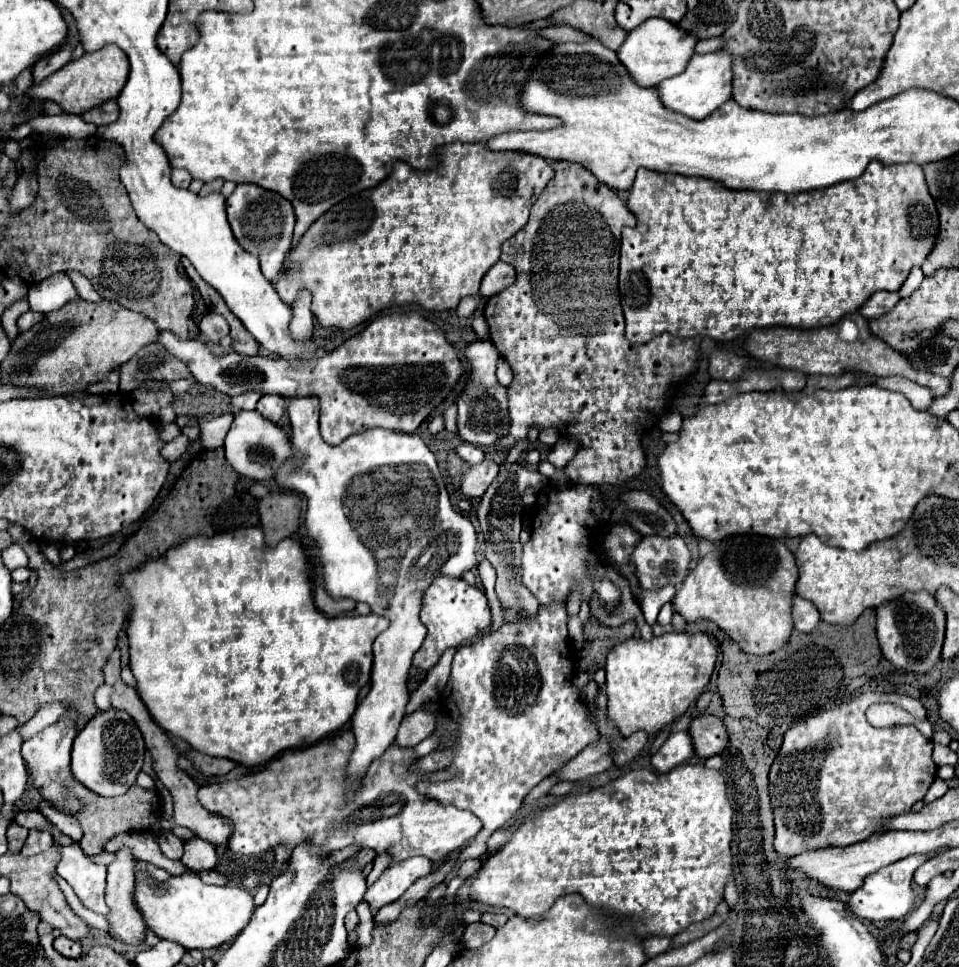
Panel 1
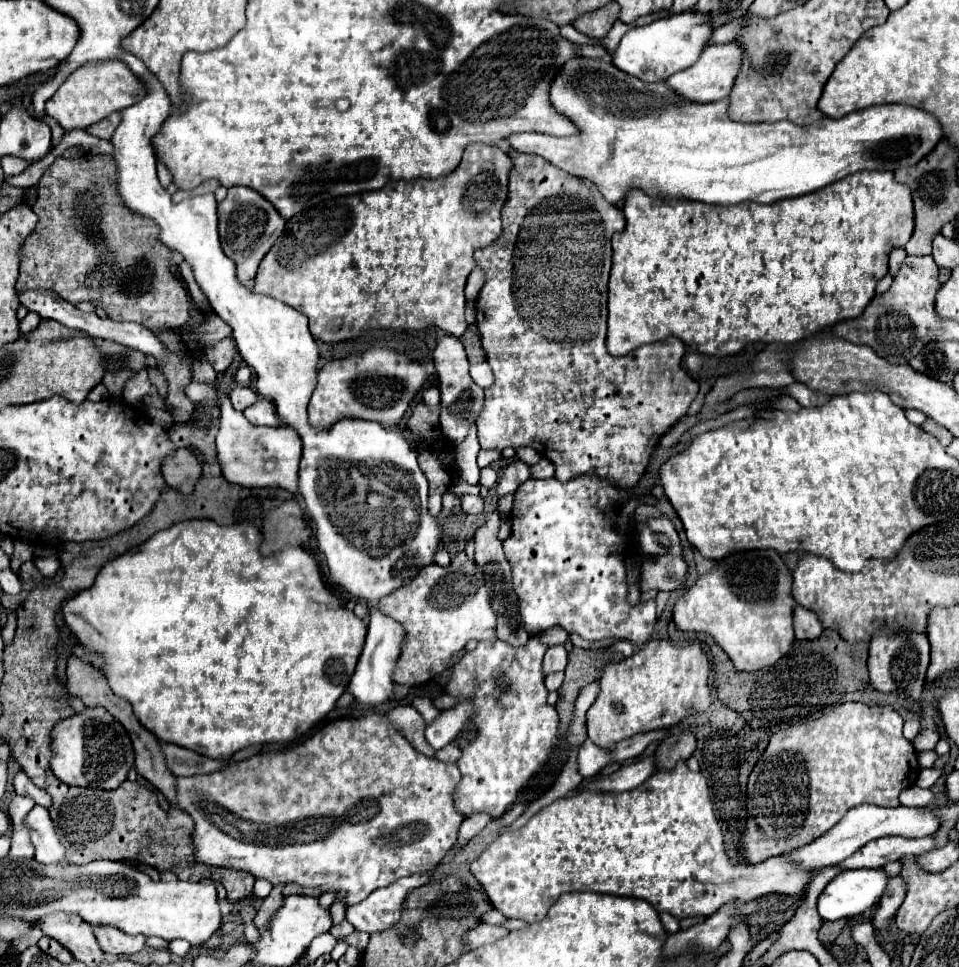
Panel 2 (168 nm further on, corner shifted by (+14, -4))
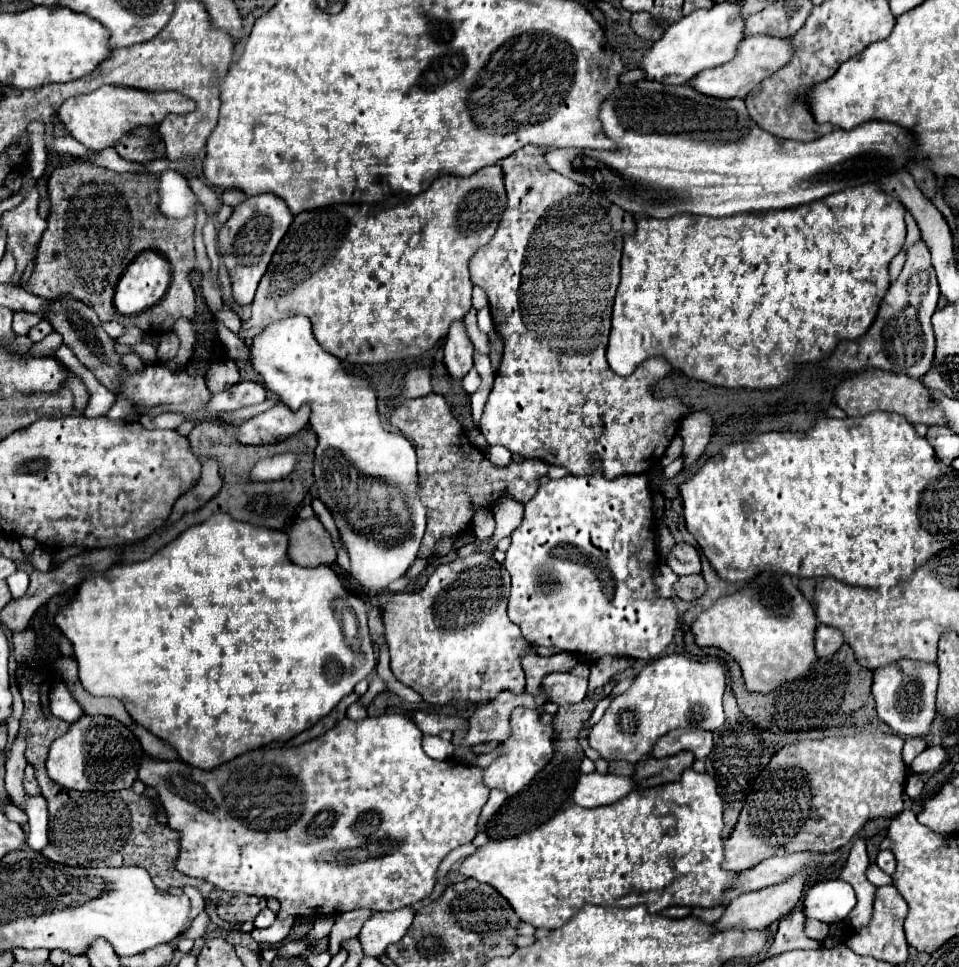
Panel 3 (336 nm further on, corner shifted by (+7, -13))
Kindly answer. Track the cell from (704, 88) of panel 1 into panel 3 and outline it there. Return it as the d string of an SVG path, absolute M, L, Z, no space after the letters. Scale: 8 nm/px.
M748 36L736 58L730 62L704 70L692 80L692 86L700 90L702 94L708 94L712 98L746 98L750 90L754 90L764 78L770 78L774 72L778 72L794 54L792 38L772 38L772 36Z

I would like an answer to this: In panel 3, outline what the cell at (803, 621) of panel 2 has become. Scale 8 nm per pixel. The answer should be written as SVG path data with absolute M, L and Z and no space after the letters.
M824 624L816 628L816 654L820 658L828 658L836 654L844 642L846 642L844 634L838 628L824 626Z

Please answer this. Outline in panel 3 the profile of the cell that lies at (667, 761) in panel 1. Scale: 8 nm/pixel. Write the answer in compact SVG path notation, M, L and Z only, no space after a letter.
M582 774L576 790L572 794L574 802L582 808L598 808L606 804L614 804L632 792L636 786L630 776L614 776L614 774Z

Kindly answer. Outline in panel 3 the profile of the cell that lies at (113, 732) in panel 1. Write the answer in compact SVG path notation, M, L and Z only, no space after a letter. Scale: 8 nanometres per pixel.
M80 716L70 730L50 746L46 768L50 778L70 790L122 790L130 788L138 776L142 746L122 722L108 716Z

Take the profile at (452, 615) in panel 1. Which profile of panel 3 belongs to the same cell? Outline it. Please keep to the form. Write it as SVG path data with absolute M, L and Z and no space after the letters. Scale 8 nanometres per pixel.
M470 554L456 558L450 564L438 566L428 578L424 590L416 594L392 594L382 610L386 640L390 648L390 668L394 676L416 690L430 704L446 704L450 700L464 700L474 704L488 704L500 692L524 692L522 656L534 652L532 644L524 640L520 628L510 622L506 608L510 596L510 574L488 554Z

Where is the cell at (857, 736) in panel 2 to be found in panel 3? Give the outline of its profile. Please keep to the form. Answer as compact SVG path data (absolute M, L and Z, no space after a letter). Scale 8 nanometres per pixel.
M874 730L850 736L830 736L822 740L800 740L784 746L772 756L768 766L756 778L752 792L746 796L740 818L724 842L726 858L722 868L742 872L770 856L794 852L834 852L836 848L846 846L872 818L892 818L900 814L904 810L902 792L906 786L902 744L902 736Z

